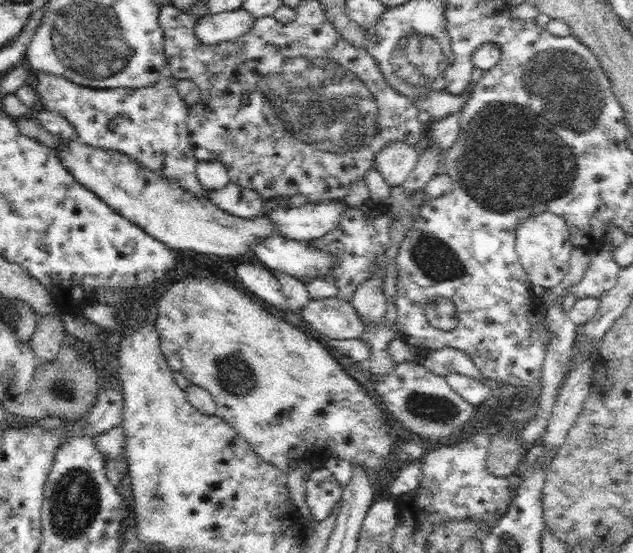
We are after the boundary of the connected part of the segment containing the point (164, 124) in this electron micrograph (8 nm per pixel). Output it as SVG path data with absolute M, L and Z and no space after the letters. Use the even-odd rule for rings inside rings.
M33 72L38 79L36 91L42 107L68 119L78 133L78 139L94 148L117 150L127 154L144 168L176 181L194 196L206 196L218 208L235 217L252 219L265 214L265 202L255 190L236 183L228 183L216 190L204 189L195 173L197 158L188 141L188 109L190 106L178 93L178 80L165 73L154 86L128 87L118 90L92 90L80 88L66 76Z

